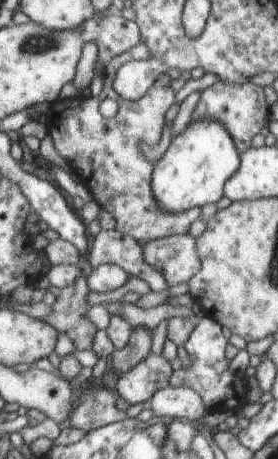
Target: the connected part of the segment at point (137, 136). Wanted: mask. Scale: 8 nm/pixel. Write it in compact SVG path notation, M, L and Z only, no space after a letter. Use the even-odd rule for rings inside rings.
M140 41L129 51L117 55L111 62L106 64L105 80L101 90L102 95L98 97L81 96L76 98L61 99L54 107L46 112L46 125L48 134L51 136L58 153L69 162L69 165L77 173L82 182L87 184L93 198L103 210L110 212L117 221L116 229L133 236L142 246L153 239L164 239L173 235L188 234L193 221L201 219L201 208L189 209L183 213L170 213L164 211L152 191L152 174L155 171L155 162L147 160L143 153L143 146L155 146L161 140L161 131L165 124L165 112L173 104L175 94L171 90L171 78L167 73L159 75L155 82L148 88L147 92L136 101L125 100L115 92L116 72L126 62L146 61L150 57L148 46ZM105 98L111 98L117 102L118 111L111 118L99 116L98 104Z

